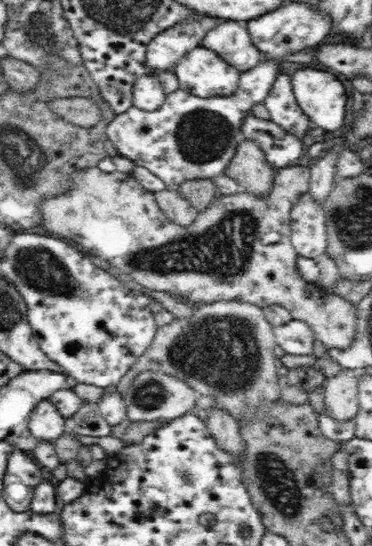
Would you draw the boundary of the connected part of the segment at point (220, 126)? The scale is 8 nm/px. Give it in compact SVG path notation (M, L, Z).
M275 60L260 62L246 73L240 73L237 88L230 95L214 97L198 97L180 88L166 96L162 108L155 112L144 112L133 106L125 114L115 115L107 125L108 140L117 148L119 155L125 156L137 166L149 169L157 177L163 179L169 188L176 187L186 180L199 178L212 179L223 175L235 156L239 144L245 140L243 134L243 118L252 114L251 108L262 104L267 98L275 79L279 76L279 64Z

